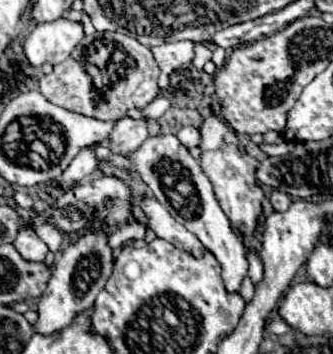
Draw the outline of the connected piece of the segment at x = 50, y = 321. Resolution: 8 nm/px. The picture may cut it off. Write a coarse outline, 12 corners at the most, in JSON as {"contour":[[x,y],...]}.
{"contour":[[105,229],[57,259],[35,331],[49,335],[93,307],[113,271]]}

